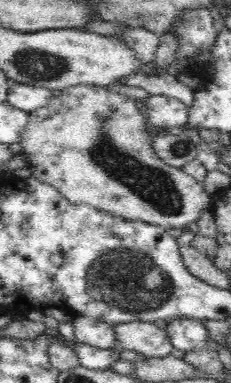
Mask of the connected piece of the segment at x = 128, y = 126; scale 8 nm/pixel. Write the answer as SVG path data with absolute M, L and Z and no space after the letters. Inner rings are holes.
M79 85L74 88L61 90L61 96L56 96L50 105L46 108L37 109L29 112L28 129L22 133L21 145L24 148L23 154L30 159L31 175L40 181L47 181L50 185L56 187L70 202L95 206L96 208L105 208L110 213L120 214L126 218L148 222L152 225L160 226L162 229L186 229L188 225L196 223L202 219L204 209L211 204L211 197L206 194L203 185L196 179L190 177L181 168L169 167L166 163L155 155L151 149L150 133L145 130L144 117L140 116L140 108L136 100L127 96L107 90L105 86L87 86Z

